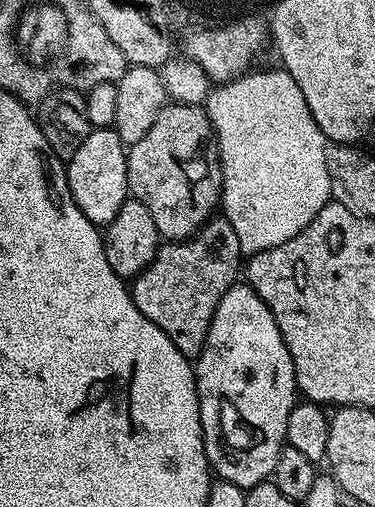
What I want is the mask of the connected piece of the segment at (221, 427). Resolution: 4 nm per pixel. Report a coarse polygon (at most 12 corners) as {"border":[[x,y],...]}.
{"border":[[232,283],[193,366],[219,479],[268,482],[297,402],[269,305]]}

